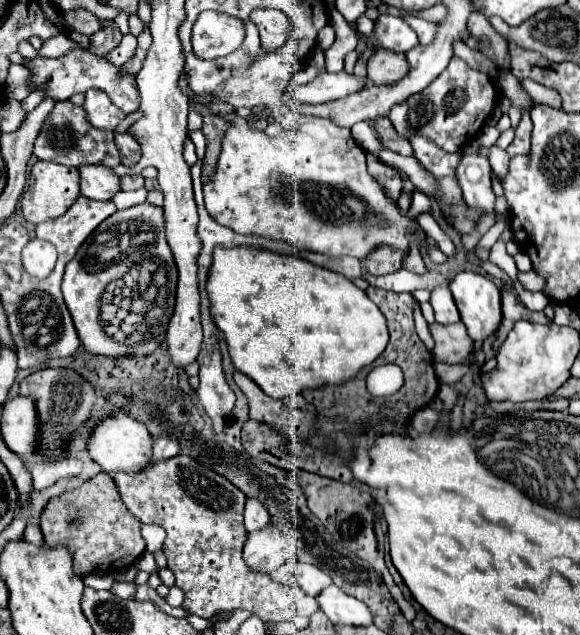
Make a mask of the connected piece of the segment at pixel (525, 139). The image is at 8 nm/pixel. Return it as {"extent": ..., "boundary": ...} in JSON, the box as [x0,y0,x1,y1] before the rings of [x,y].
{"extent":[507,110,531,158],"boundary":[[[525,110],[523,118],[521,118],[521,122],[517,126],[515,138],[509,144],[509,148],[507,148],[507,154],[511,158],[519,156],[519,154],[529,154],[529,138],[531,138],[531,118],[529,118],[529,112]]]}

